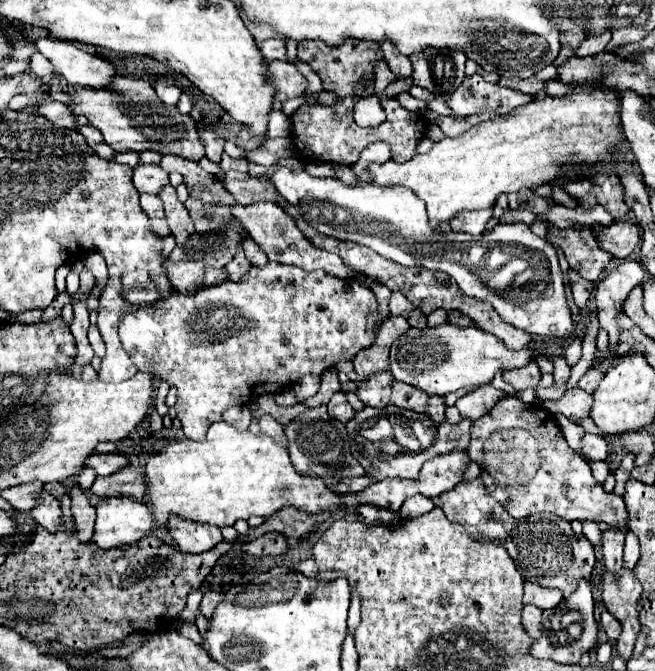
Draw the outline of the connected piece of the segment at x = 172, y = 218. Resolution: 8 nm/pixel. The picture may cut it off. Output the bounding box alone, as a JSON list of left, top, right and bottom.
[158,185,194,243]

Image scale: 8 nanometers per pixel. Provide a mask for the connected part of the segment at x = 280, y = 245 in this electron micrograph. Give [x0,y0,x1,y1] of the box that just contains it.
[230,201,356,279]

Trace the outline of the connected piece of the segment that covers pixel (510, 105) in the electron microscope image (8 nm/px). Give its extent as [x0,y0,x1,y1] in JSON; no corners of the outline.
[446,75,532,115]

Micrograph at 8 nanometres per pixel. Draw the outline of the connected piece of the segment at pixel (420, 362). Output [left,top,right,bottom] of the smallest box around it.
[390,323,536,395]

